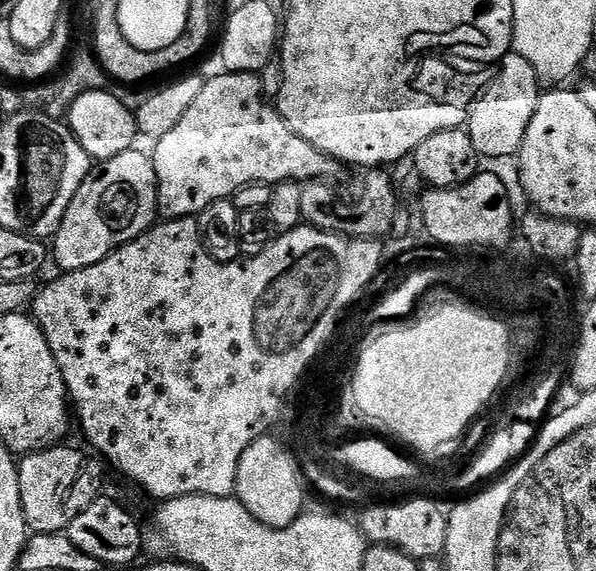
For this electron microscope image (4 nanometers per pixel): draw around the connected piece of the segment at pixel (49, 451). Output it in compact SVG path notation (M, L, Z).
M47 447L25 454L17 462L20 503L27 530L36 533L61 533L66 524L95 496L94 473L78 449Z

